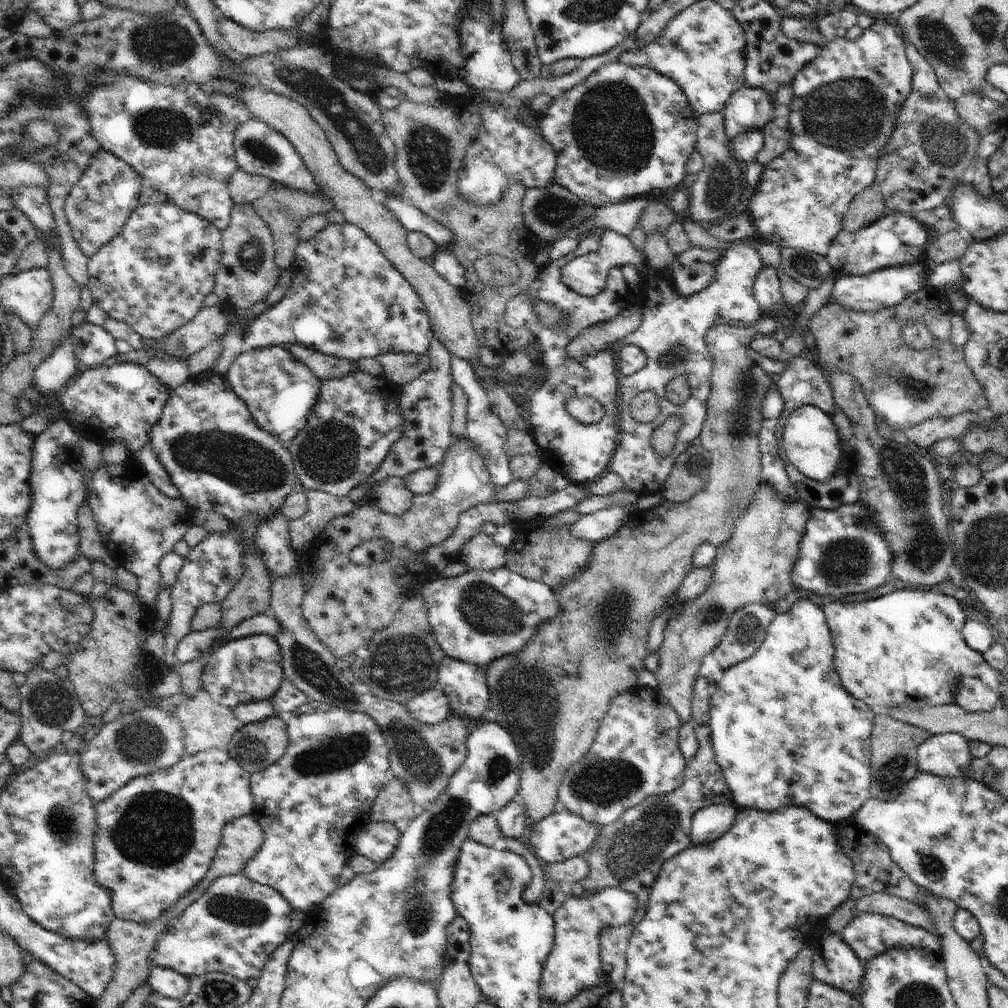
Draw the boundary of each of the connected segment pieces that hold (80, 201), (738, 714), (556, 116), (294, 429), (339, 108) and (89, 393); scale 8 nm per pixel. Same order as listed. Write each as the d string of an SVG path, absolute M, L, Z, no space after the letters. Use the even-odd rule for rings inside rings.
M98 148L92 154L88 168L68 193L64 208L72 228L72 238L82 254L87 257L96 255L100 248L124 232L130 214L140 205L139 198L144 183L136 170L116 154L104 148Z
M801 598L793 605L788 612L774 617L774 620L768 627L762 646L756 650L752 658L743 660L740 664L736 664L736 666L732 666L732 668L724 671L722 679L717 684L716 693L709 698L710 738L716 762L722 769L724 781L726 781L732 793L733 802L738 809L756 808L756 810L768 812L770 810L780 810L784 806L792 806L794 804L808 808L812 814L816 814L817 818L822 820L832 823L842 822L844 818L848 818L852 814L856 815L864 802L870 798L872 720L877 711L871 709L861 700L854 698L842 688L840 678L838 678L838 674L834 670L834 641L832 640L832 633L830 628L828 628L823 609L808 598Z
M619 60L618 62L600 67L600 70L593 72L588 78L580 82L580 84L577 84L574 88L568 90L568 92L564 92L564 94L555 98L548 110L542 113L540 127L544 138L546 138L546 142L556 151L554 183L563 186L566 190L570 190L570 192L576 194L578 198L582 198L588 206L598 208L606 205L615 205L616 203L636 199L638 197L645 197L646 195L652 195L654 190L666 190L667 188L671 189L674 188L674 186L678 186L686 177L686 174L688 174L686 165L690 154L692 154L696 148L696 142L698 142L698 134L696 134L696 132L698 132L698 119L699 116L692 108L690 102L688 102L686 94L684 94L680 86L671 78L651 68L631 67Z
M286 345L265 346L242 352L240 356L234 359L226 378L236 391L236 394L240 396L242 402L248 406L256 426L260 426L268 434L283 438L285 441L289 441L294 433L300 432L304 428L308 415L312 412L316 402L318 402L321 389L320 380L312 374L308 366L293 356L290 350L286 348Z
M314 44L296 46L292 50L282 50L278 54L248 56L244 62L240 62L237 72L245 72L267 90L302 104L324 130L332 150L340 159L340 166L354 178L360 178L376 202L384 205L384 200L390 198L390 194L396 196L400 192L400 187L394 160L396 147L380 122L383 109L373 96L346 86L334 76L333 56L332 50Z
M119 358L114 364L88 368L65 387L59 399L64 413L74 422L73 429L82 438L97 440L103 447L122 441L128 449L128 460L137 460L136 454L147 444L152 426L160 420L170 391L144 365Z

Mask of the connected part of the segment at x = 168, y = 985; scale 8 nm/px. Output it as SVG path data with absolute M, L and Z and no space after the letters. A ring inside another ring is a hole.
M153 967L148 983L152 992L171 999L184 998L190 988L190 979L172 968Z

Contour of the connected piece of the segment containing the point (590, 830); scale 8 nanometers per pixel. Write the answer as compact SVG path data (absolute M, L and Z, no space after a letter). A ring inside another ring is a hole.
M557 810L552 814L548 814L546 818L542 818L540 822L530 825L532 831L530 833L530 844L532 850L538 858L544 862L544 865L564 862L574 856L587 857L592 844L598 838L599 826L586 822L585 818L580 818L576 814L570 814L564 810Z

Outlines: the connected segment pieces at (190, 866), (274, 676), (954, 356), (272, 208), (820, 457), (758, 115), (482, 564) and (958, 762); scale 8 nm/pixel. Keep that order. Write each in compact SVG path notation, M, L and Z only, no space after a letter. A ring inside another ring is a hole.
M206 748L182 756L170 768L132 779L112 796L97 802L94 878L111 894L112 910L118 919L141 925L154 922L206 876L220 846L224 825L240 816L253 814L250 777L251 774L240 768L227 751Z
M260 633L230 640L215 649L204 666L201 685L214 702L234 710L240 704L271 699L282 686L283 677L280 645L272 635Z
M927 285L896 306L876 312L844 310L836 302L824 305L809 316L807 325L814 336L815 358L822 374L850 374L860 385L876 418L899 433L932 418L952 418L966 410L988 409L984 390L964 362L962 347L954 346L949 338L953 315L947 294ZM908 320L926 324L930 334L936 336L936 343L922 350L909 347L902 333Z
M272 182L265 190L260 198L257 198L252 204L252 208L258 216L264 219L268 228L272 232L275 246L275 264L278 266L279 272L288 270L295 264L295 250L299 241L299 228L302 223L311 216L325 215L330 210L334 210L334 202L325 194L308 194L307 192L290 190L278 182Z
M806 405L794 410L784 427L781 448L788 460L808 478L816 482L830 480L842 464L841 438L835 422L820 408Z
M746 85L728 98L722 114L724 130L729 141L743 132L762 130L768 122L776 118L768 92L756 86Z
M480 533L460 550L457 561L466 564L466 572L472 570L498 570L506 562L506 549L498 546L491 536Z
M960 733L932 735L917 748L918 770L941 777L962 777L972 764L970 741Z

